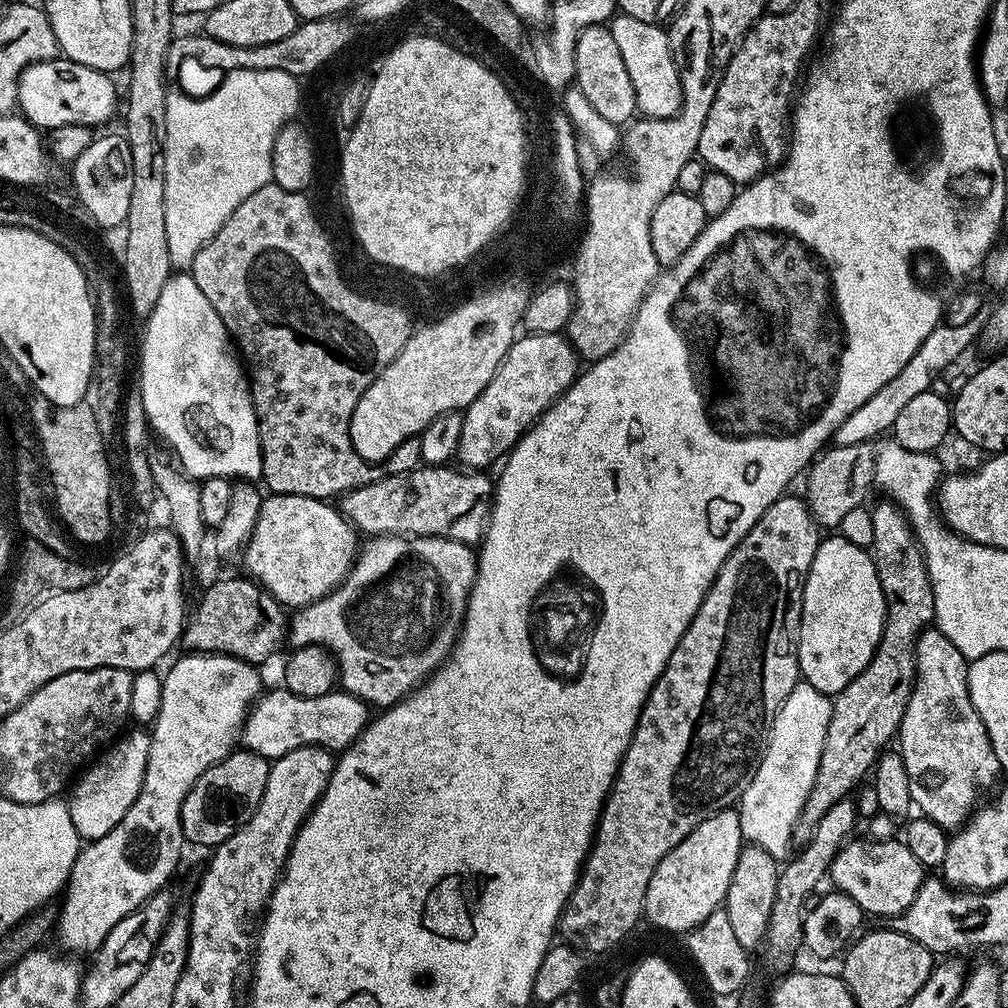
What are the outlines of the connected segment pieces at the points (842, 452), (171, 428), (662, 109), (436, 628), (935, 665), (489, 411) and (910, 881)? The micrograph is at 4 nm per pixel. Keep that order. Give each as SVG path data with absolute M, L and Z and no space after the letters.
M871 443L829 447L812 461L806 472L807 476L806 503L812 517L821 529L839 529L842 517L850 510L861 507L868 491L873 491L876 478L876 448Z
M190 274L169 276L158 306L146 317L144 341L140 344L140 385L144 413L153 433L161 436L171 455L184 473L197 482L215 476L235 478L240 482L256 482L262 477L260 431L252 405L252 390L245 365L234 347L218 310L210 306L210 298L198 290L198 282Z
M623 14L613 15L610 27L618 51L622 53L626 74L630 74L630 82L634 85L637 113L649 120L670 118L680 108L682 86L680 70L672 56L667 31L661 25L642 22L638 18L630 18Z
M373 536L365 539L359 545L355 564L348 571L348 576L340 583L339 588L334 589L329 596L315 600L312 604L305 604L303 608L291 613L290 623L287 625L287 643L289 640L293 649L323 645L325 651L331 653L336 661L338 684L343 691L363 700L369 706L377 704L377 709L391 708L399 700L404 700L410 693L415 692L447 660L452 649L456 647L460 629L464 627L464 615L468 612L468 595L472 593L476 581L477 559L477 553L469 545L454 542L446 536Z
M935 626L925 628L924 633L916 643L916 681L912 687L910 702L906 706L906 714L902 714L902 722L898 733L898 751L906 766L906 778L910 778L910 794L912 795L913 805L917 809L920 807L918 809L919 815L927 816L929 820L938 822L938 826L942 826L946 830L955 830L963 826L968 817L975 813L981 801L985 799L984 792L989 791L988 793L991 793L997 787L996 779L1001 779L1002 776L1000 763L994 754L994 746L990 742L990 734L986 734L986 726L982 722L978 710L974 710L974 702L968 697L968 666L969 661L965 660L958 650L958 646L954 646L954 642L950 642L950 638L946 638L946 634L942 634L939 628Z
M558 332L554 334L524 334L513 340L506 358L498 366L494 378L490 378L486 390L482 390L482 394L478 394L478 398L474 398L474 402L470 402L470 406L463 409L462 438L458 442L455 459L461 460L459 463L465 469L484 470L489 467L487 464L507 457L521 436L573 384L581 368L582 364L578 359L578 353L568 341L567 335Z
M869 838L849 839L834 858L830 869L831 887L837 892L846 894L858 902L858 906L869 917L901 916L914 902L918 890L924 885L926 870L910 854L903 839L895 838L886 841L871 840Z

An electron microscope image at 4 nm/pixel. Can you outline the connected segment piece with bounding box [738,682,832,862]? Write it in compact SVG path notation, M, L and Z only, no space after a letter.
M797 682L772 719L762 762L738 801L745 841L766 850L777 862L783 861L789 855L788 848L793 847L792 835L802 806L806 806L806 798L810 798L814 774L818 774L818 758L822 758L831 713L829 697L814 690L814 686Z

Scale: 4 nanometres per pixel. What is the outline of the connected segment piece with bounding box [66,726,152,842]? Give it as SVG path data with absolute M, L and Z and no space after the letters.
M136 726L133 729L133 732L125 731L118 742L113 743L99 759L89 763L79 773L80 781L71 785L72 797L67 797L66 803L70 810L70 822L74 822L74 830L78 830L81 841L91 842L110 834L110 830L114 830L114 826L126 818L126 810L134 806L138 790L142 790L152 737L143 727Z

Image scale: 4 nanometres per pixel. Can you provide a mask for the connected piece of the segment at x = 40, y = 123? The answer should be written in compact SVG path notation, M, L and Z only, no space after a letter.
M39 60L20 75L16 103L24 119L41 130L58 126L95 129L96 124L106 123L115 112L117 115L116 84L112 80L115 79L109 73L82 66L73 60Z

